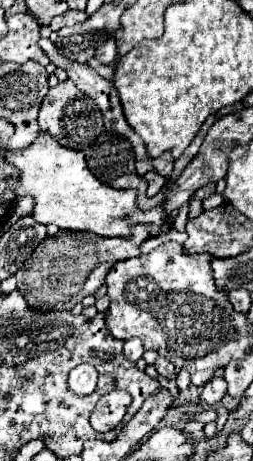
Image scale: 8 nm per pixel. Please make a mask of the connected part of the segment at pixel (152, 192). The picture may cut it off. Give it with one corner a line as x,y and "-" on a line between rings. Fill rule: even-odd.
148,172
148,174
144,174
144,178
148,180
148,190
146,190
146,194
152,198
152,196
156,196
158,192
160,192
160,188
166,184
166,178
162,178
160,174
156,174
156,172

